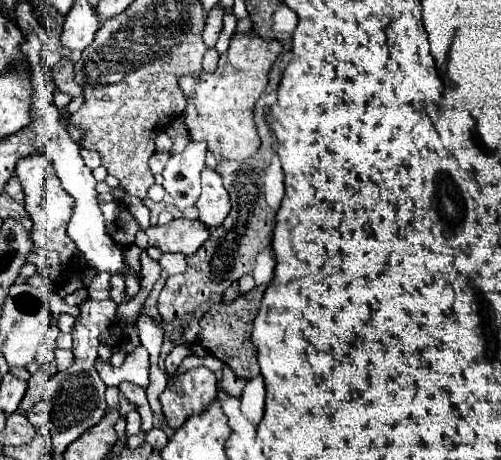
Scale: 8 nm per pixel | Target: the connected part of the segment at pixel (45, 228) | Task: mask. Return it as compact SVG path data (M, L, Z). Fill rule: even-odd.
M36 152L36 154L22 158L16 164L16 176L26 194L24 208L34 222L34 226L30 230L34 248L26 260L32 262L34 266L38 266L38 274L42 274L46 280L60 282L62 278L70 276L70 272L74 272L72 258L76 254L76 246L66 234L66 226L68 226L70 214L72 214L72 198L62 190L58 176L54 174L54 166L52 166L50 158L46 158L44 152Z

